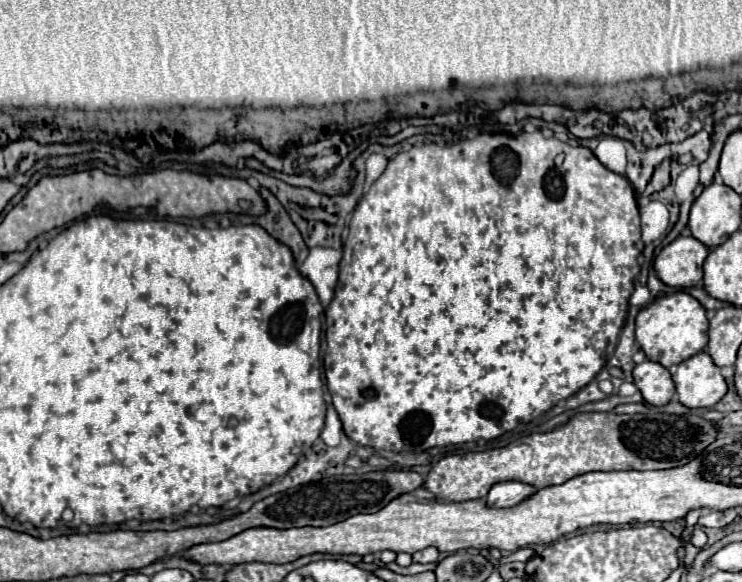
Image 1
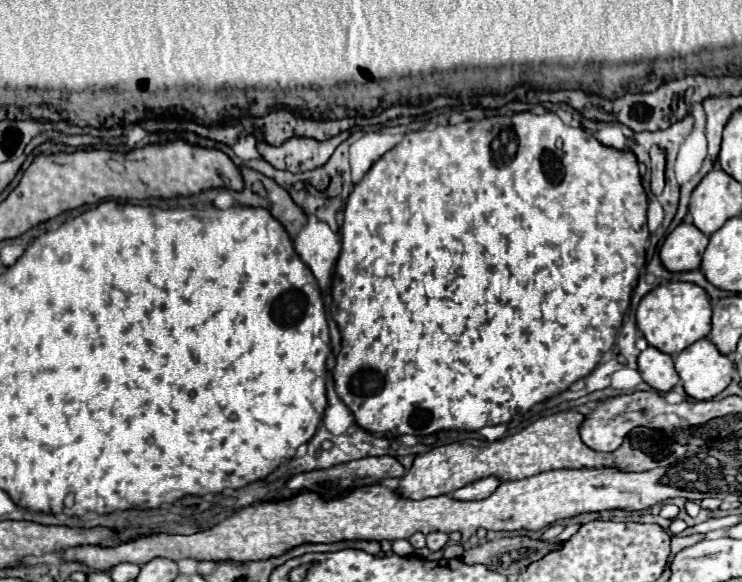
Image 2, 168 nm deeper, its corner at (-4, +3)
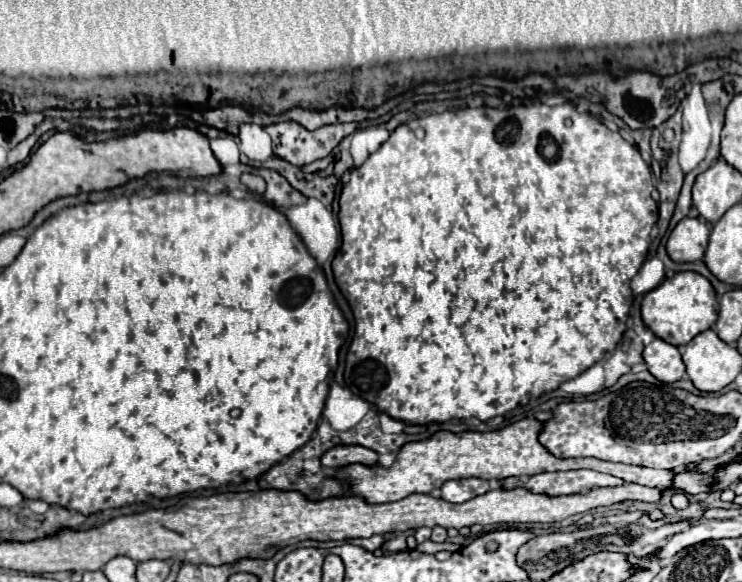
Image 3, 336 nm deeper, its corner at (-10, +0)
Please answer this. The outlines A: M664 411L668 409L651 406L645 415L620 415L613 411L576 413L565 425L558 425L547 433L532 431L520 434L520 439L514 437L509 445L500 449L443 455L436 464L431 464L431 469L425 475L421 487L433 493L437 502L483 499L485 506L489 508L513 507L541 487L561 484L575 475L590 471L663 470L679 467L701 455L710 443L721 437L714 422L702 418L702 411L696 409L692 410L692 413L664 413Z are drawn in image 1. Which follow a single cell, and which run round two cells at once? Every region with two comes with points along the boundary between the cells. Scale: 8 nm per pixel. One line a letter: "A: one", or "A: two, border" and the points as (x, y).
A: two, border (537, 489), (525, 482), (501, 480), (495, 482), (483, 498)

